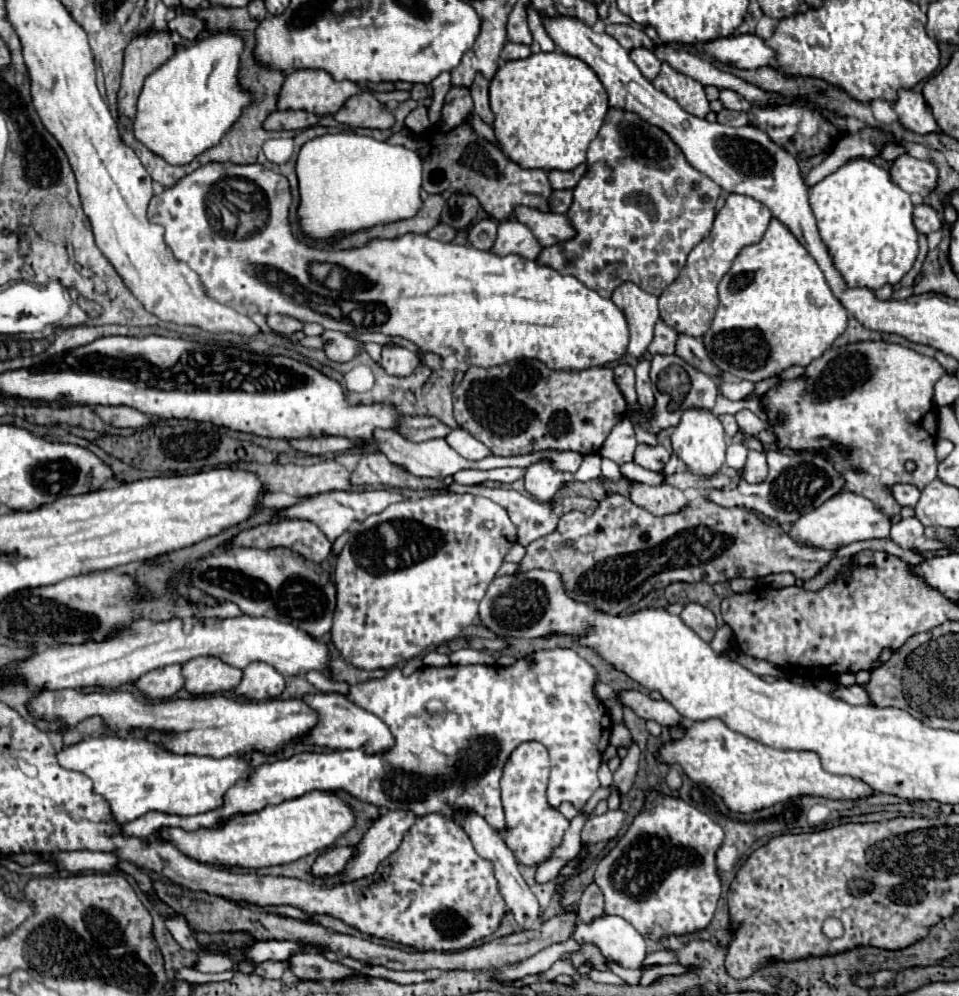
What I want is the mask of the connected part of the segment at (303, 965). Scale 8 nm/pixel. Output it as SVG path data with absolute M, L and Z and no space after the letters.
M297 954L289 958L291 970L301 980L345 980L349 976L363 976L363 972L357 972L353 968L347 968L337 962L329 962L319 954Z

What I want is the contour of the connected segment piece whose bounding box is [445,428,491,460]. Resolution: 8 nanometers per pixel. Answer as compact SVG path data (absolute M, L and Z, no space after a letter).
M455 428L449 432L449 436L445 436L445 442L459 452L463 458L467 460L481 460L485 456L489 456L489 448L483 446L475 436L471 436L469 432L465 432L463 428Z

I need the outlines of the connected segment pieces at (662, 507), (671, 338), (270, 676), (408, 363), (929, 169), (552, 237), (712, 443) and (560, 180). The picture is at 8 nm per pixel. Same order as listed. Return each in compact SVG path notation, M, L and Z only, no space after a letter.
M635 482L631 486L631 500L649 510L653 516L667 516L673 512L681 512L685 508L687 498L679 488L673 488L669 484L661 486L647 486L641 482Z
M663 320L657 322L655 326L655 340L649 346L649 352L655 354L675 354L675 342L677 342L677 332L669 328Z
M253 662L243 670L241 684L237 684L235 694L247 700L267 700L277 698L285 688L283 676L265 662Z
M383 346L381 366L391 376L409 376L419 366L419 358L407 348Z
M903 154L897 160L893 160L889 176L907 194L927 196L931 190L935 190L937 168L929 160L915 160Z
M517 206L513 210L513 216L517 222L525 224L533 232L541 246L553 246L575 236L575 230L571 228L567 216L563 214L541 212L529 206Z
M687 410L681 416L677 428L673 430L671 442L673 442L673 452L679 456L679 460L683 460L687 470L699 478L715 476L725 464L725 450L727 450L725 432L719 418L713 416L709 410Z
M579 164L577 168L573 168L569 172L557 170L557 172L547 172L547 176L555 190L565 190L565 188L575 188L575 184L581 180L585 170L587 170L587 164Z

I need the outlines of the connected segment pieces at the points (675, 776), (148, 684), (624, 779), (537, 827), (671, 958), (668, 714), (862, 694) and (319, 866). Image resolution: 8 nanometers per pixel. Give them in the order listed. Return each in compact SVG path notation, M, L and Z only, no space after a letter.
M677 764L669 768L669 774L667 774L665 782L667 782L667 786L669 786L671 790L679 790L679 788L681 788L681 768L679 768Z
M171 664L165 668L157 668L153 672L147 672L145 676L137 678L135 686L149 700L167 700L183 688L181 666Z
M633 744L633 762L629 758L625 758L619 766L619 770L613 774L613 782L617 784L619 790L631 790L637 770L639 770L639 758L641 758L641 750L637 748L637 744Z
M525 742L521 744L509 758L509 762L505 764L503 770L503 778L501 778L501 794L503 794L503 810L505 810L505 830L497 830L501 832L501 836L505 836L505 844L509 844L509 850L513 852L513 856L517 856L519 864L525 866L539 866L541 862L549 860L553 856L553 850L557 846L561 846L563 842L563 834L569 828L569 820L547 802L547 780L549 780L549 754L547 748L543 744L537 742Z
M661 950L661 952L653 952L645 958L643 964L675 964L677 956L673 950Z
M635 690L623 692L619 696L619 700L621 700L623 706L633 708L637 716L641 716L645 720L655 720L667 730L685 724L685 718L667 700L653 700L653 698L645 696L641 692L635 692Z
M839 684L837 690L831 692L831 696L837 696L839 700L845 700L847 704L869 704L869 696L859 684L853 684L853 686Z
M331 848L327 852L321 852L317 860L311 866L313 876L325 876L325 874L337 874L345 868L345 862L351 858L353 848Z

